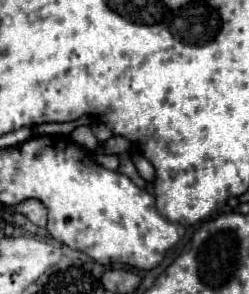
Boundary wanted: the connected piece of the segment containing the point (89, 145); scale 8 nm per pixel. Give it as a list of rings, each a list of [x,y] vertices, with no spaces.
[[[78,126],[70,136],[72,136],[72,140],[74,140],[76,144],[84,146],[86,150],[96,150],[96,148],[100,146],[100,142],[98,142],[96,136],[92,134],[90,126]]]

